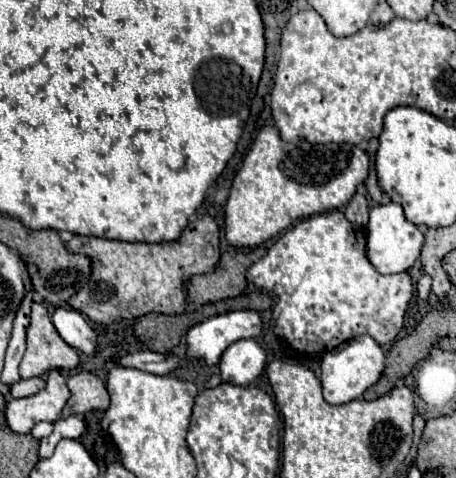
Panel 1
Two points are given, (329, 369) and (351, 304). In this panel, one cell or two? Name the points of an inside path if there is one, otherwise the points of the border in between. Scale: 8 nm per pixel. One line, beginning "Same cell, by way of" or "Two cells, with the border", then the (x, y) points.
Two cells, with the border (322, 355), (326, 351), (349, 341), (349, 338), (365, 334), (373, 337), (378, 345), (386, 349)

